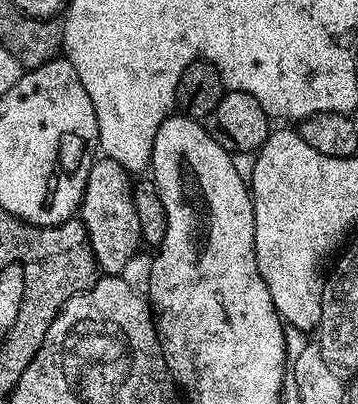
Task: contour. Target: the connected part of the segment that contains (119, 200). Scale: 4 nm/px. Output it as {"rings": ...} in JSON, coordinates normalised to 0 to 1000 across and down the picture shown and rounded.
{"rings":[[[279,391],[260,403],[235,488],[223,495],[218,542],[240,559],[251,609],[268,631],[268,661],[282,676],[344,676],[380,611],[394,611],[385,520],[377,517],[369,488],[372,463],[363,428],[327,396]]]}

